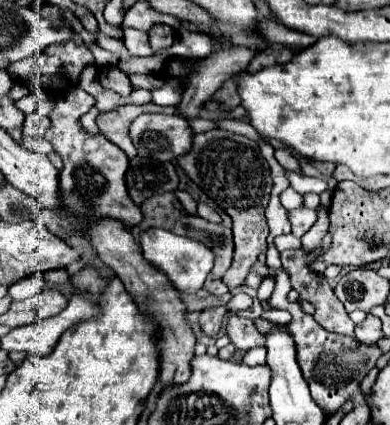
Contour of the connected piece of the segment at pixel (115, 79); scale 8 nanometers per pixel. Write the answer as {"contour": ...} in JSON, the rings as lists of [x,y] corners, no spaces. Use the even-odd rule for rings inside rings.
{"contour":[[[109,69],[109,71],[103,71],[101,77],[99,77],[101,85],[107,87],[107,89],[113,89],[121,95],[129,95],[133,89],[131,89],[131,83],[129,83],[129,77],[119,71],[119,69]]]}

